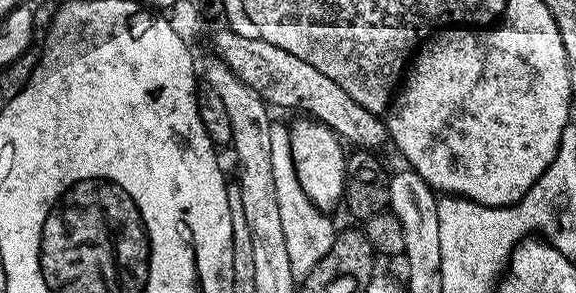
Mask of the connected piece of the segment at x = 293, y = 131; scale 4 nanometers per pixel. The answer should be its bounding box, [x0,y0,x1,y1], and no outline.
[288,115,346,211]

